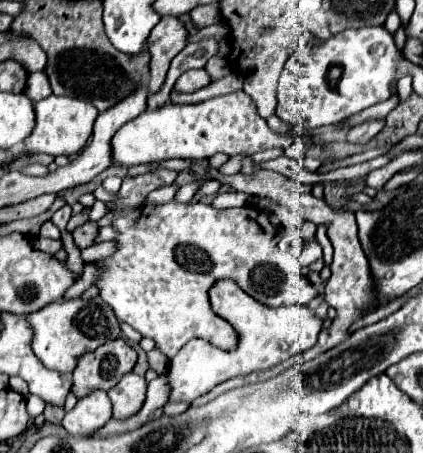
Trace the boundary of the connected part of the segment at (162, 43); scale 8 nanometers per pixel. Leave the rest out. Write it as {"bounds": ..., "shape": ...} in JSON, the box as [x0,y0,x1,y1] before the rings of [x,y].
{"bounds":[147,16,187,92],"shape":[[[165,16],[151,30],[151,34],[147,38],[147,44],[149,44],[149,54],[151,54],[149,92],[159,92],[163,82],[165,82],[171,60],[187,44],[187,30],[183,28],[183,24],[177,18]]]}

